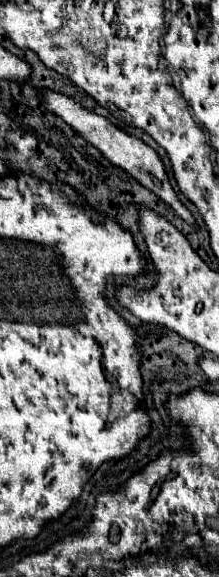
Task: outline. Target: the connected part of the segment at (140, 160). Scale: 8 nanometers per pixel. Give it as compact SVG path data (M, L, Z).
M45 90L43 92L43 104L47 106L47 110L53 110L53 114L57 114L59 118L63 118L73 130L79 130L79 134L83 134L83 138L87 138L87 142L91 142L93 146L97 146L101 150L101 154L113 164L113 166L119 166L123 168L125 172L129 172L131 176L137 178L137 182L141 182L145 188L149 188L151 192L155 192L165 204L169 204L187 224L195 226L197 228L197 222L193 218L193 214L183 206L183 202L179 202L179 196L177 192L173 190L169 178L167 178L167 172L165 172L165 166L161 162L161 158L157 156L157 152L153 148L149 148L145 142L141 142L139 138L135 136L129 136L127 132L119 130L117 126L113 126L109 120L105 120L103 116L97 116L89 110L85 110L81 104L77 104L73 98L69 96L63 96L63 94L57 94L57 92L49 92Z

